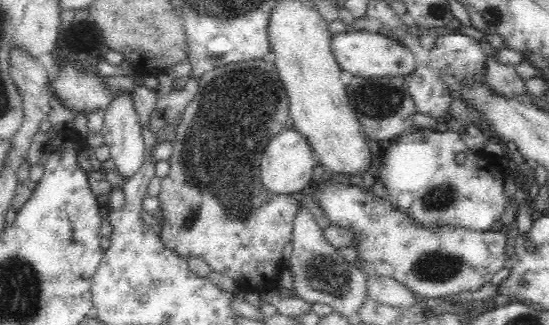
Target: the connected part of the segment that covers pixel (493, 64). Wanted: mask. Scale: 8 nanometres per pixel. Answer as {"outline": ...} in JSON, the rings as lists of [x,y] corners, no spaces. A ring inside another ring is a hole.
{"outline":[[[495,56],[485,57],[485,83],[498,95],[509,98],[521,98],[530,102],[525,80],[519,78],[515,66],[499,62]]]}

